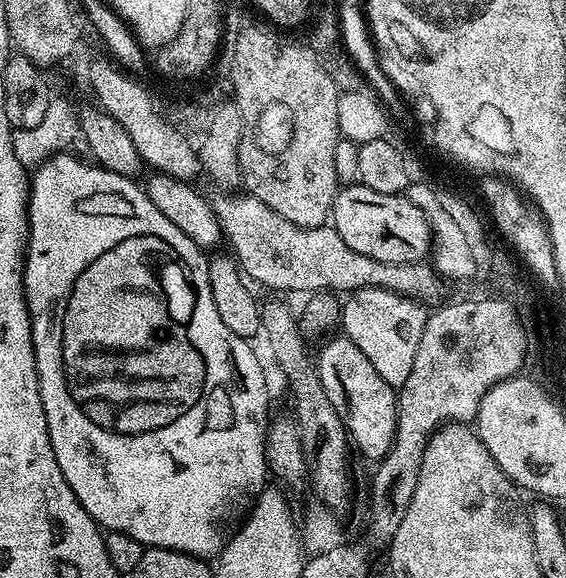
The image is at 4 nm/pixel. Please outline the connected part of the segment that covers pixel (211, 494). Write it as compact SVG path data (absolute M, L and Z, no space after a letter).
M64 151L48 157L42 165L34 170L33 176L30 178L31 196L27 207L27 251L23 263L23 295L27 298L27 309L31 313L31 334L35 348L35 366L39 376L41 403L45 407L49 439L57 463L61 467L61 475L65 475L65 479L69 483L73 495L77 495L81 507L85 507L85 511L89 511L92 519L104 530L124 533L137 539L137 543L153 549L172 549L204 559L218 558L224 545L230 541L232 533L240 528L241 522L248 516L255 498L263 492L268 484L267 431L269 416L267 417L267 377L263 374L263 365L259 362L258 355L251 350L252 342L246 337L233 335L233 331L229 331L229 327L225 327L225 323L221 323L221 315L217 315L217 307L213 303L213 287L209 287L208 254L200 249L197 243L193 243L193 239L189 239L189 235L185 235L185 231L181 231L171 220L165 219L165 215L161 215L161 211L157 211L157 207L153 207L146 188L138 180L123 177L121 174L104 169L102 165L92 163L90 160L87 160L88 162L82 161L81 158L74 157L72 153Z

